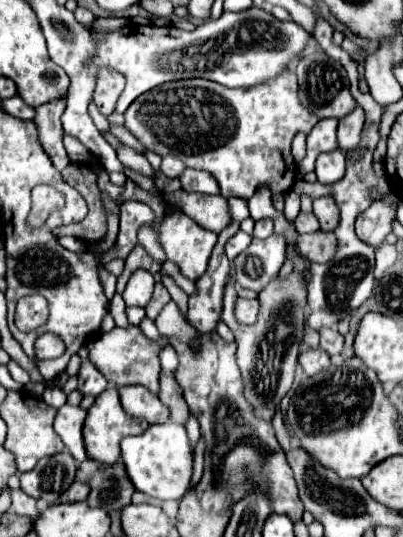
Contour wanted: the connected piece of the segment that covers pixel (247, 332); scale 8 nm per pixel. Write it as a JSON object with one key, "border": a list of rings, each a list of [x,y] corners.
{"border":[[[267,185],[259,187],[257,193],[249,199],[249,211],[255,221],[263,217],[271,217],[275,221],[275,233],[283,235],[287,241],[287,259],[293,263],[293,271],[281,279],[277,275],[267,283],[267,287],[259,293],[259,317],[253,325],[239,325],[235,317],[229,317],[229,307],[223,309],[223,321],[235,335],[237,343],[237,365],[241,369],[243,379],[243,393],[253,407],[253,413],[265,421],[271,421],[275,409],[279,407],[285,393],[291,389],[295,379],[297,355],[299,355],[299,341],[305,335],[305,311],[307,311],[307,275],[305,275],[305,259],[297,253],[295,247],[295,227],[283,217],[283,213],[275,211],[271,203],[271,189]]]}

